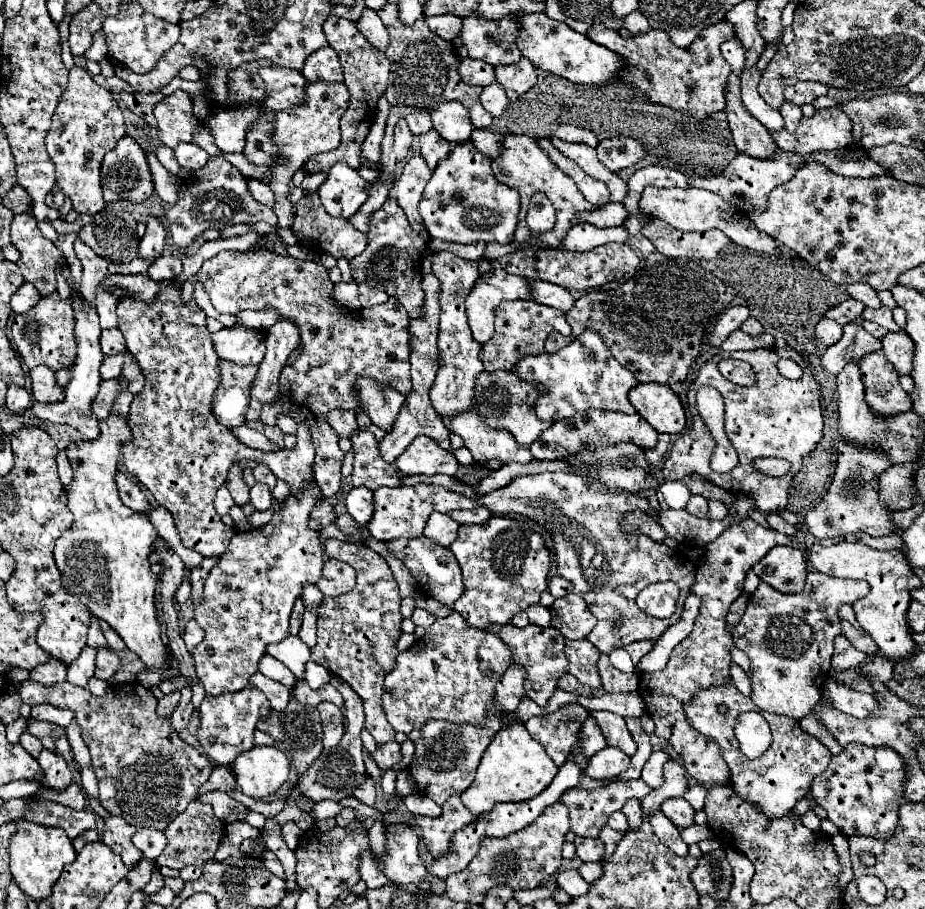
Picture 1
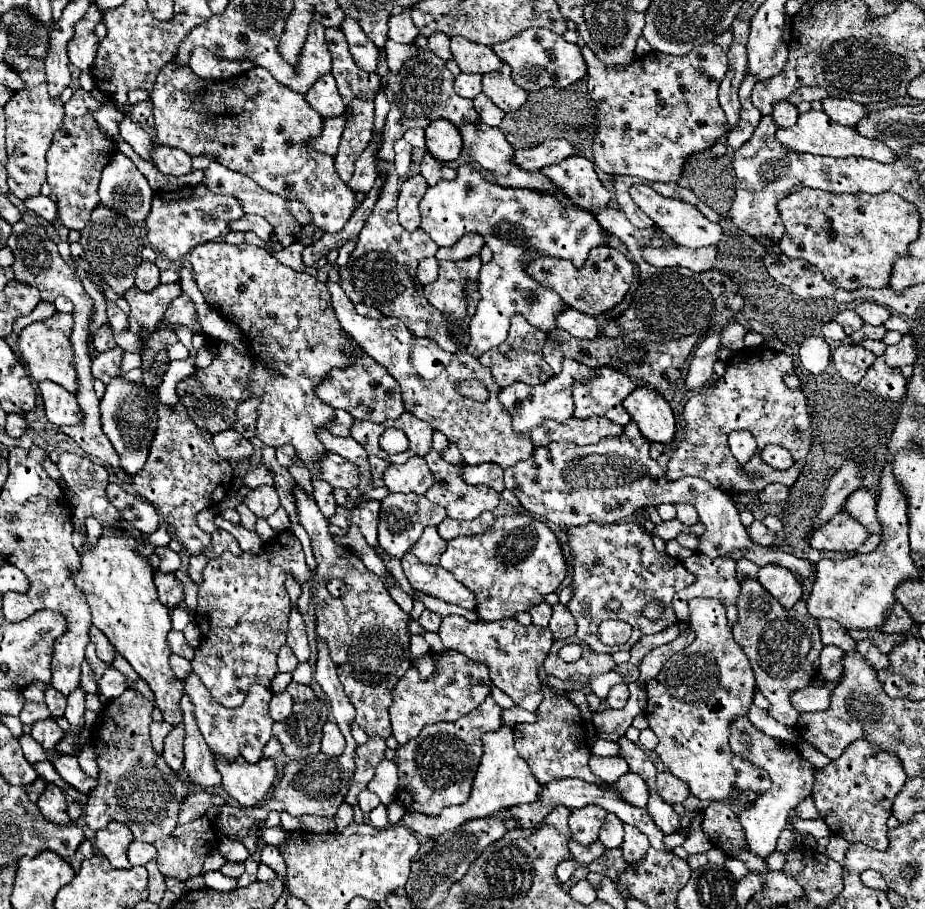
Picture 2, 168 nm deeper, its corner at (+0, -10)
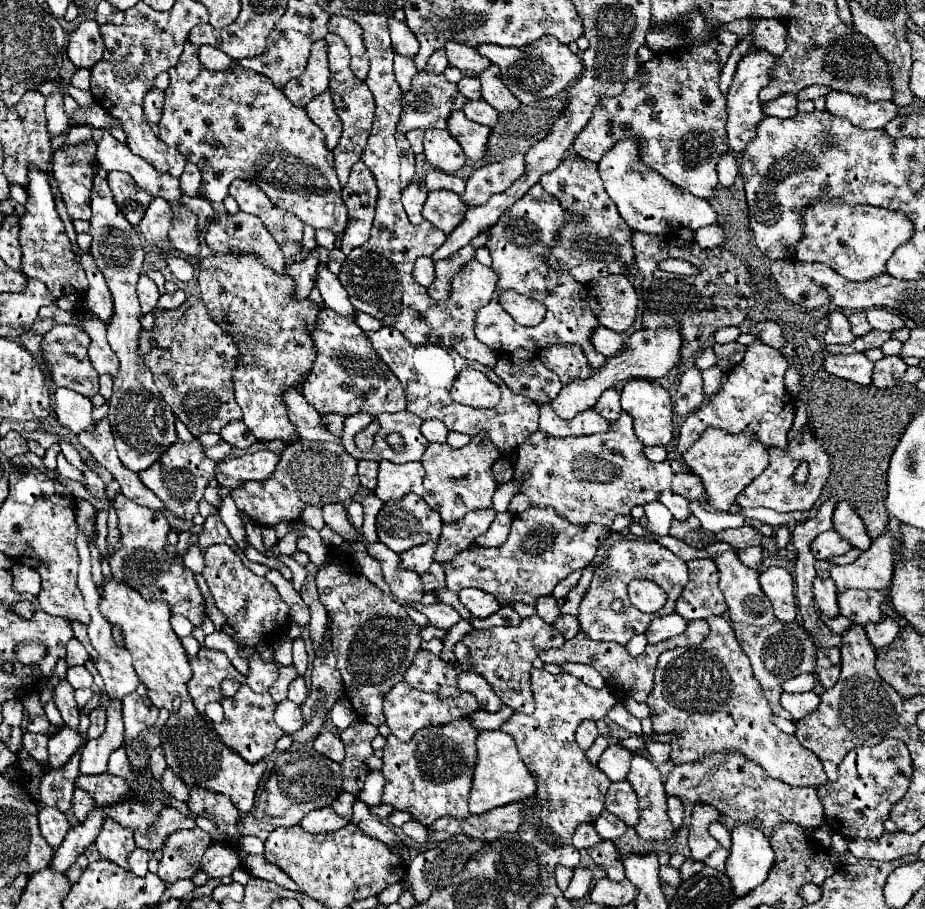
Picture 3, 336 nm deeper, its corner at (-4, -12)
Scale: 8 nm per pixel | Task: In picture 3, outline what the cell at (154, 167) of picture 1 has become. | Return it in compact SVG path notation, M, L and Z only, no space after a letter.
M69 85L67 87L67 93L81 105L81 107L87 107L87 105L95 105L95 101L93 101L93 95L91 95L91 91L81 91L81 89L77 89L77 87L73 87L73 85Z

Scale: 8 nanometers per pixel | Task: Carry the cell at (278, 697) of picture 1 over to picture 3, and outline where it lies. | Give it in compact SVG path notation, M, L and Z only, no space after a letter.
M285 699L277 705L275 709L275 723L285 731L285 733L295 733L299 731L299 727L303 727L303 715L299 705L295 705L293 701Z

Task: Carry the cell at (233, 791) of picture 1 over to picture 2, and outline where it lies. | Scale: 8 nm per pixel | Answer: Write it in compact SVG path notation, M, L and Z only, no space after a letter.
M195 791L181 805L179 823L189 823L191 819L197 819L197 817L205 815L205 811L209 807L219 807L219 805L225 805L225 799L221 795L207 793L207 791Z

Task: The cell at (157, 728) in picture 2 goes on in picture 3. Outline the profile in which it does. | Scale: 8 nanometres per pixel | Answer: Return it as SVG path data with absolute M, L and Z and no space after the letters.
M157 747L149 759L149 775L153 779L161 779L163 771L167 769L167 763L165 763L165 755L163 755L163 749Z

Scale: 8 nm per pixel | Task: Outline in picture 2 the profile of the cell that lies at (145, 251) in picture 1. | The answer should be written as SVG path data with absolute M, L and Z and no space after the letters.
M143 261L135 275L135 287L141 291L151 291L159 285L159 267L153 261Z

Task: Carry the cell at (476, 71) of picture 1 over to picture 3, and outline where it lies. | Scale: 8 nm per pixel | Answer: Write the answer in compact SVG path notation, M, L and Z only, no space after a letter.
M463 77L457 83L457 89L459 89L459 93L465 99L479 99L481 97L481 83L479 83L479 79L467 79L467 77Z

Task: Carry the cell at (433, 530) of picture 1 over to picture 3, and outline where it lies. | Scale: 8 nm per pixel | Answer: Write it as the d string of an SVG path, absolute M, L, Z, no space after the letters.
M427 541L419 547L411 547L411 551L405 551L401 557L401 567L403 569L411 569L415 573L423 573L429 569L429 565L433 563L433 553L435 553L435 541Z

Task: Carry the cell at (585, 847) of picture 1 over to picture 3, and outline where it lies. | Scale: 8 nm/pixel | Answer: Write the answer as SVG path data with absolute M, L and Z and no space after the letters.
M581 823L575 833L573 833L573 845L581 851L581 849L589 849L593 845L601 843L599 833L595 831L595 827L591 823Z

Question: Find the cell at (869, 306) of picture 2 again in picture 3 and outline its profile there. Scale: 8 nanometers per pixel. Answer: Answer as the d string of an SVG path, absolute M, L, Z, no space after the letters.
M869 309L867 311L867 319L871 323L873 329L879 329L879 331L895 331L895 329L903 329L905 323L899 315L887 311L887 309Z

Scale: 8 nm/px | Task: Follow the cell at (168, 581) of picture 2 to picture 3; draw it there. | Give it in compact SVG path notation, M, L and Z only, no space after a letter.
M117 495L113 507L119 515L119 537L121 537L119 547L109 557L113 579L119 579L119 583L127 583L135 591L139 591L147 601L165 601L171 607L171 613L179 613L187 617L193 623L193 627L201 627L207 615L205 599L199 591L193 571L187 569L179 557L169 557L165 551L167 533L171 529L167 517L163 513L137 505L135 501L123 495Z

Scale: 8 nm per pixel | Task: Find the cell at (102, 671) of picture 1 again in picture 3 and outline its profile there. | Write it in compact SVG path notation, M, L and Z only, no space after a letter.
M69 667L65 679L71 683L73 689L83 689L83 687L91 687L93 677L85 667Z

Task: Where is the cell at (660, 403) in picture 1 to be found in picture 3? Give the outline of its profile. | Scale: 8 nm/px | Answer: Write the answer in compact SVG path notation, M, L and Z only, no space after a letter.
M635 379L627 383L621 393L621 407L633 417L635 435L643 445L667 445L673 439L673 403L667 389L657 381Z

